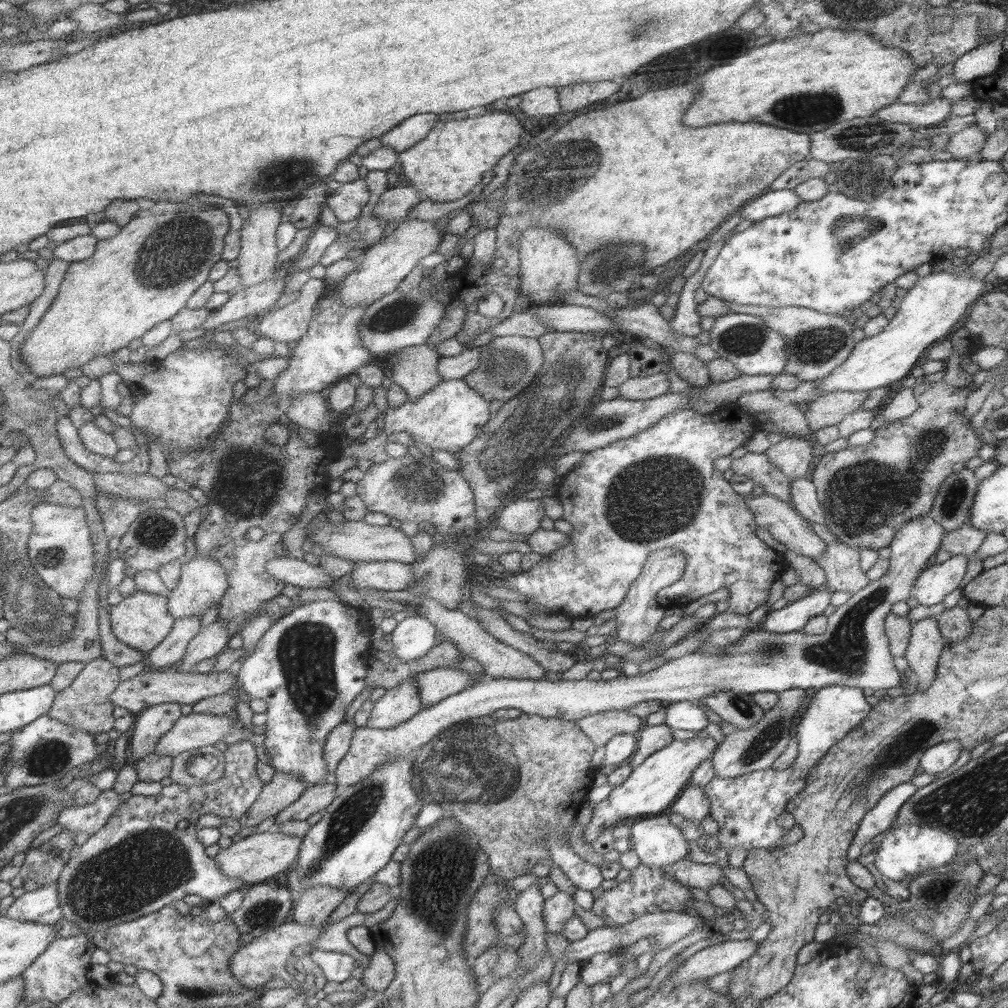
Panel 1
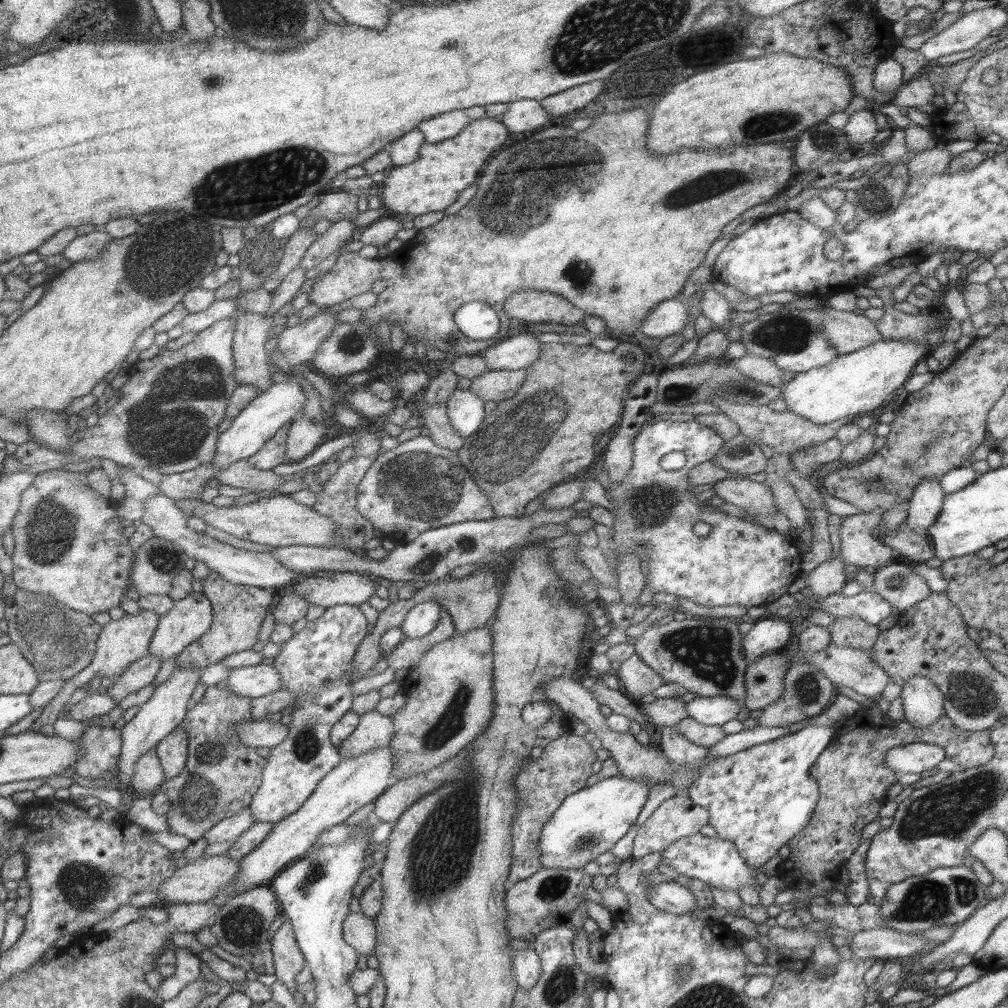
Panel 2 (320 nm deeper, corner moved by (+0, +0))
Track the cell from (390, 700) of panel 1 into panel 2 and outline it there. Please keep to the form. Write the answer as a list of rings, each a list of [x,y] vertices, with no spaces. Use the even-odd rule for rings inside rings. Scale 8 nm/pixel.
[[[372,709],[360,715],[353,732],[339,744],[339,756],[345,760],[355,758],[363,752],[381,749],[391,741],[392,734],[390,716],[383,716]]]

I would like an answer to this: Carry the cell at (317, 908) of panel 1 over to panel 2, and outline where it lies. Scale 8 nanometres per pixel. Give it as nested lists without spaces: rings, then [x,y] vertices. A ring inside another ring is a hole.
[[[288,920],[281,923],[271,937],[269,950],[272,953],[275,979],[291,994],[303,989],[294,982],[294,977],[306,963],[297,947],[292,926]]]

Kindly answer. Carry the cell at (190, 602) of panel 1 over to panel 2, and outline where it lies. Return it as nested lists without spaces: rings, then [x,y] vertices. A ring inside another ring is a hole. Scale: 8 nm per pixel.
[[[193,591],[185,598],[173,602],[169,613],[160,616],[155,632],[151,637],[147,652],[156,656],[160,662],[177,656],[188,644],[197,640],[210,627],[212,621],[212,607],[205,596]]]

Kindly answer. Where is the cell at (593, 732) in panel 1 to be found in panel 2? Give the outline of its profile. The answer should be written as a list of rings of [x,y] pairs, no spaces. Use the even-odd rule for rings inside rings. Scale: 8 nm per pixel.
[[[677,697],[658,698],[652,703],[639,705],[647,715],[649,722],[661,727],[673,727],[680,720],[688,717],[685,703]]]

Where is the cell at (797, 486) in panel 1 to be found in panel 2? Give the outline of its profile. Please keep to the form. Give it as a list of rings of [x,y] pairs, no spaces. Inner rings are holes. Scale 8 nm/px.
[[[871,510],[869,514],[855,514],[845,516],[839,525],[839,540],[841,549],[836,554],[843,559],[844,564],[854,564],[858,568],[865,568],[870,571],[881,568],[887,563],[897,562],[897,550],[891,549],[877,541],[876,534],[879,532],[882,518],[881,510]]]

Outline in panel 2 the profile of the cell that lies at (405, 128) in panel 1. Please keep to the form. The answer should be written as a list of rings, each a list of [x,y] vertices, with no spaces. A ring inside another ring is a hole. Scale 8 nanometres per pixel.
[[[483,107],[460,109],[436,115],[419,123],[415,129],[424,134],[424,142],[436,143],[455,136],[470,121],[486,117]]]

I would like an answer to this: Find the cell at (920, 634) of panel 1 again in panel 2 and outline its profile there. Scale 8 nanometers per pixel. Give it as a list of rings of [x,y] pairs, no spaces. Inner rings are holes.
[[[912,676],[901,687],[903,716],[910,725],[927,728],[943,714],[943,695],[930,680]]]

